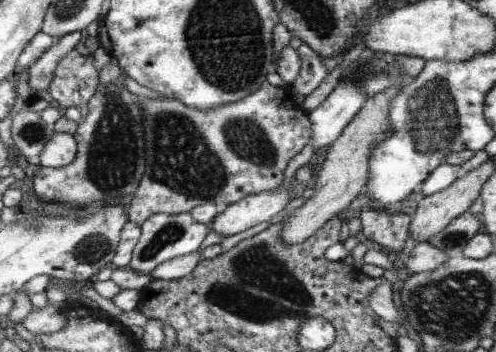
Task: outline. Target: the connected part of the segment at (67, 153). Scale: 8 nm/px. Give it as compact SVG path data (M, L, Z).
M54 133L49 138L41 154L41 163L39 166L47 170L56 170L69 166L76 157L77 142L73 135L68 133Z

